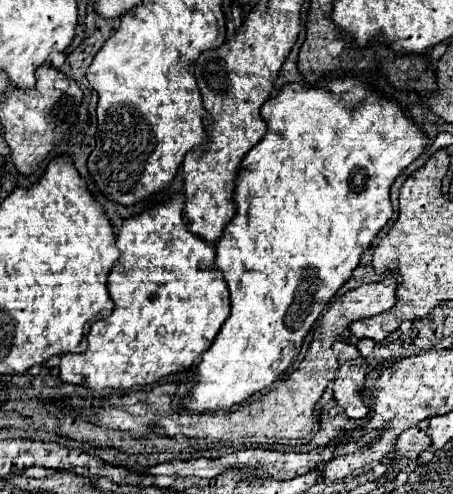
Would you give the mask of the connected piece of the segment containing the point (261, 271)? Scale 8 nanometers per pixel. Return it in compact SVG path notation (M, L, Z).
M360 78L325 79L324 85L309 86L286 85L276 97L268 99L260 113L264 121L268 123L266 137L262 137L260 143L256 143L244 157L242 169L236 179L236 215L226 225L222 239L216 245L216 267L224 273L224 279L228 283L230 291L230 317L222 325L220 333L216 335L212 347L202 355L202 361L192 369L194 371L194 385L188 395L182 397L182 409L186 411L216 411L216 409L232 409L234 405L240 405L248 401L256 391L270 387L278 377L286 373L286 369L295 361L300 352L304 337L320 317L327 303L330 303L336 291L350 279L352 271L358 267L362 253L370 247L370 243L376 239L380 229L388 223L392 217L392 203L390 203L390 187L396 181L396 177L402 173L404 167L408 167L424 149L426 149L426 135L402 113L402 109L394 101L386 101L374 88L374 81L366 82Z

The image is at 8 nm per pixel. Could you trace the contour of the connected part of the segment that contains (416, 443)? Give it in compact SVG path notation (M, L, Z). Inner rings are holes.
M428 419L420 421L416 427L404 431L398 441L396 441L396 447L394 447L394 455L396 459L408 459L408 461L414 461L418 459L418 455L430 447L430 441L428 441Z

